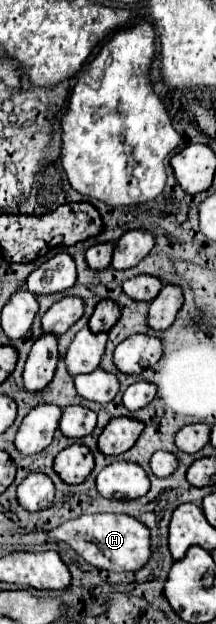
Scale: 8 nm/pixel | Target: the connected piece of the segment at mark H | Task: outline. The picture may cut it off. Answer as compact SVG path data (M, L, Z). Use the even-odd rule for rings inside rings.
M92 514L64 522L62 526L48 532L50 538L66 542L74 548L88 564L112 570L112 572L134 572L150 560L150 530L128 514Z

